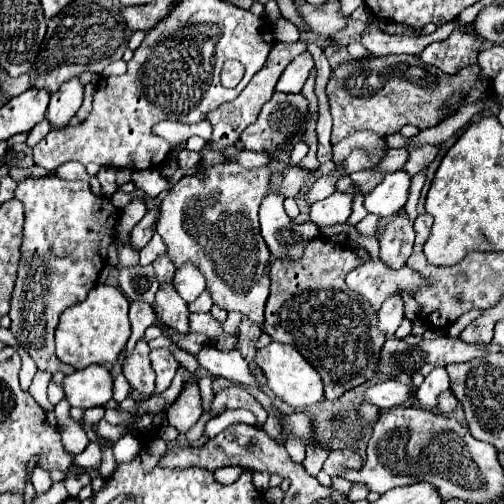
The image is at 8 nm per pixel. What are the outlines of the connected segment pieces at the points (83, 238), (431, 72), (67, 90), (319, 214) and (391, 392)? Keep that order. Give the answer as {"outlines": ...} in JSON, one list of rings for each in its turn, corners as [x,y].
{"outlines":[[[[42,176],[42,178],[26,178],[16,188],[16,198],[24,204],[24,238],[22,238],[22,256],[18,266],[18,278],[12,290],[10,300],[10,332],[14,334],[16,342],[22,342],[22,348],[34,358],[38,370],[48,372],[62,372],[70,374],[74,368],[60,362],[54,354],[54,332],[58,326],[58,316],[68,306],[82,302],[86,298],[86,292],[96,284],[96,278],[100,270],[104,268],[104,262],[108,260],[108,246],[118,246],[119,268],[129,268],[138,264],[138,250],[132,248],[130,240],[120,242],[118,240],[118,222],[122,216],[122,210],[114,208],[110,198],[94,196],[90,190],[90,184],[84,180],[62,180],[58,176]]],[[[410,54],[348,60],[332,70],[326,84],[326,96],[332,114],[332,144],[358,130],[370,130],[384,138],[388,134],[396,134],[404,124],[412,124],[420,130],[436,126],[446,118],[444,104],[454,92],[466,92],[466,102],[486,102],[486,110],[496,106],[492,84],[480,78],[480,68],[476,66],[462,68],[450,76]]],[[[74,76],[68,82],[64,82],[56,94],[52,94],[48,104],[48,120],[54,128],[62,128],[68,124],[68,120],[78,112],[84,96],[84,86],[80,84],[80,78]]],[[[334,192],[326,200],[314,202],[310,210],[310,220],[318,226],[334,226],[344,224],[352,212],[352,198],[350,192]]],[[[384,380],[384,382],[378,382],[378,384],[370,386],[370,388],[366,388],[362,398],[364,398],[366,404],[374,404],[380,410],[388,410],[392,406],[406,404],[412,398],[412,394],[410,394],[408,386],[404,386],[402,382]]]]}

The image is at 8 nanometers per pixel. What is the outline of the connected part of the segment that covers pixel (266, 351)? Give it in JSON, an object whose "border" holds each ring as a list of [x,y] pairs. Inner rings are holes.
{"border":[[[270,342],[268,346],[260,348],[256,352],[254,362],[258,364],[258,368],[264,372],[266,376],[266,384],[268,388],[288,406],[292,408],[302,408],[302,406],[312,406],[316,402],[322,400],[324,396],[324,384],[318,376],[318,372],[302,358],[302,354],[298,350],[294,350],[294,346],[290,344],[278,344],[278,342]]]}

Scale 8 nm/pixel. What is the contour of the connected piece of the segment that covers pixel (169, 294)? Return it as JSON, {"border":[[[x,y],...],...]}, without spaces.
{"border":[[[168,284],[166,288],[158,290],[156,296],[156,312],[162,316],[162,320],[166,320],[166,324],[174,330],[178,330],[180,334],[188,334],[190,326],[188,326],[188,306],[186,302],[174,292],[172,284]]]}

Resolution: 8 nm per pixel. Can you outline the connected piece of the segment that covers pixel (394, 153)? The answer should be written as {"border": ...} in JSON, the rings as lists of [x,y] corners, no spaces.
{"border":[[[394,148],[394,150],[386,152],[386,156],[376,166],[376,170],[382,172],[382,174],[390,174],[390,172],[400,170],[404,162],[406,162],[406,150],[404,148]]]}

